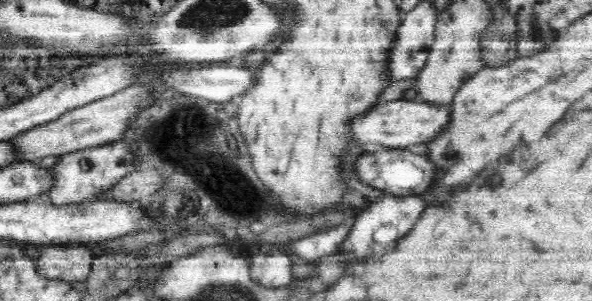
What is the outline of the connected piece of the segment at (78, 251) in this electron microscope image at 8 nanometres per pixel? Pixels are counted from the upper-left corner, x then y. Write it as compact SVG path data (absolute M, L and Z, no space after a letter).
M40 245L41 255L37 261L39 275L48 279L77 282L83 284L90 276L95 259L92 246L87 245Z

